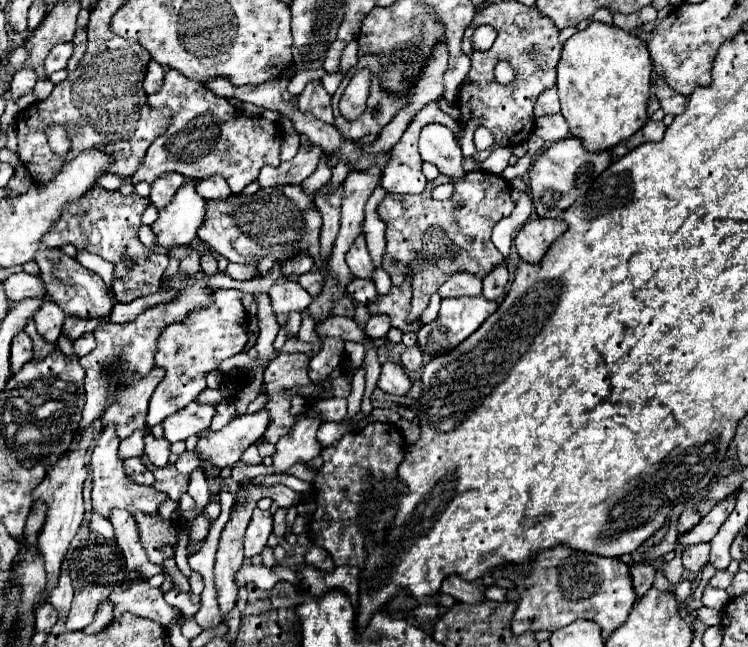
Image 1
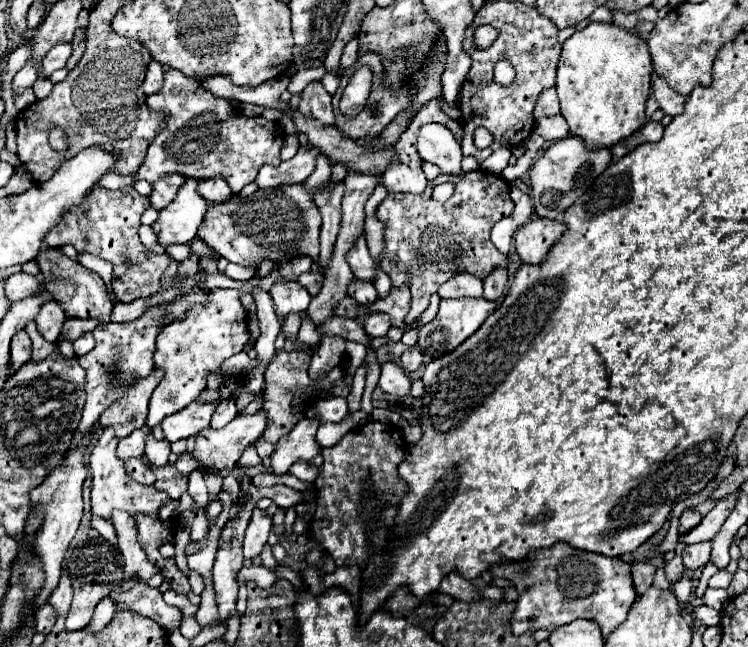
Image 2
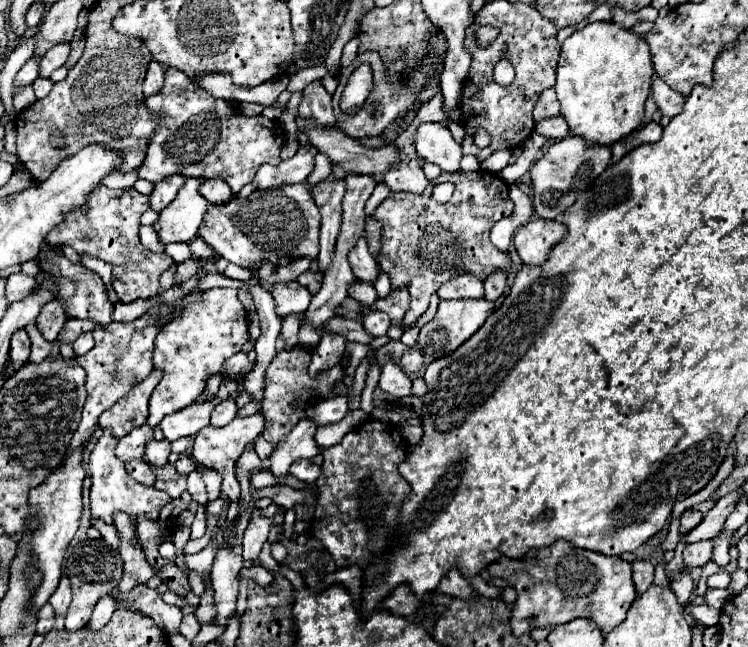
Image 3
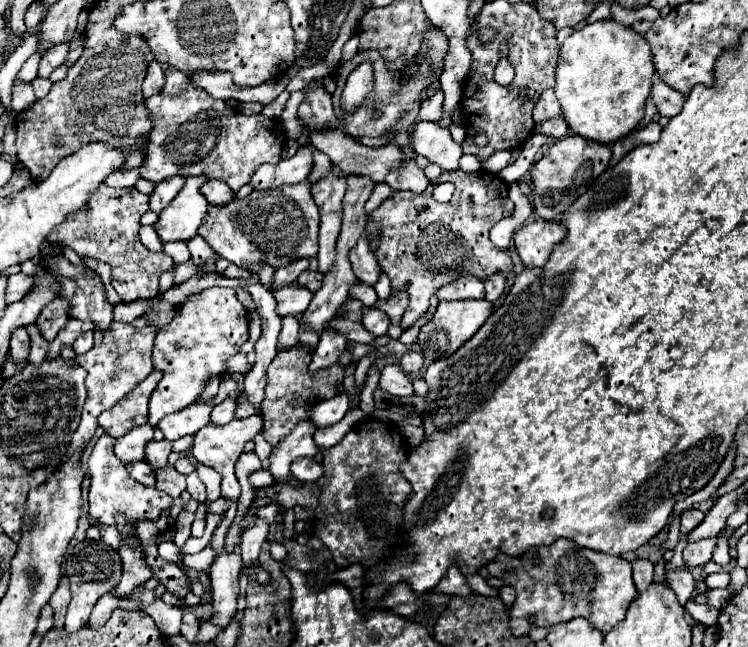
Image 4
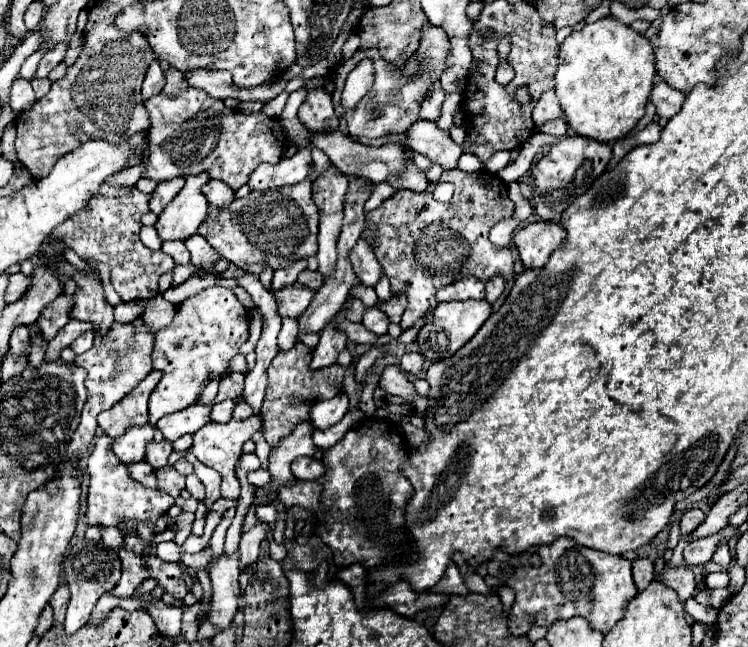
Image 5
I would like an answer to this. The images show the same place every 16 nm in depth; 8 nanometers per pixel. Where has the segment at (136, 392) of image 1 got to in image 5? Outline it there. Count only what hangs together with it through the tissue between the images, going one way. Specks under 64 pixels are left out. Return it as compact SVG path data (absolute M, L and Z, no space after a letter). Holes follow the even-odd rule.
M152 370L130 394L116 402L110 410L98 416L98 426L108 436L120 436L130 426L148 424L148 398L156 384L160 382L162 372Z

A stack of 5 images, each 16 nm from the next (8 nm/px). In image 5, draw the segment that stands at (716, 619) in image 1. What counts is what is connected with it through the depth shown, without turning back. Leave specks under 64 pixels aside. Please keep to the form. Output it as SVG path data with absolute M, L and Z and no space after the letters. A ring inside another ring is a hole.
M690 596L686 602L684 602L684 610L698 622L706 622L706 624L714 624L716 622L716 616L718 616L718 610L712 608L712 606L702 606L694 600L694 596Z

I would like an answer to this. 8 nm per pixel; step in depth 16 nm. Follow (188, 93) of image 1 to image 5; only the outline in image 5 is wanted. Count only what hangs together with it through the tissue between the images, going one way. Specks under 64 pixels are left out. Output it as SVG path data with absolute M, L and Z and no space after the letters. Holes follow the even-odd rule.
M176 68L166 72L164 90L144 104L152 122L152 132L148 136L150 154L144 176L158 182L172 180L176 176L194 176L204 170L214 180L238 190L246 184L248 174L260 162L280 162L286 148L286 134L280 128L278 118L270 118L264 112L242 114L232 110L222 110L224 114L216 118L216 100L204 90L186 86L184 74ZM186 144L188 148L194 146L194 150L186 150Z

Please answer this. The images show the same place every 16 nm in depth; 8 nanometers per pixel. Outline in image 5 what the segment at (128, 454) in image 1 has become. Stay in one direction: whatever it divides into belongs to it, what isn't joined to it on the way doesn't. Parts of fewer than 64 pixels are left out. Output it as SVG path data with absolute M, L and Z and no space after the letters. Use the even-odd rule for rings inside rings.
M152 424L146 426L136 426L136 428L128 428L128 432L124 432L122 436L118 436L112 444L112 452L116 454L116 458L120 462L124 462L126 466L140 462L144 458L144 450L146 446L152 442L156 428Z

